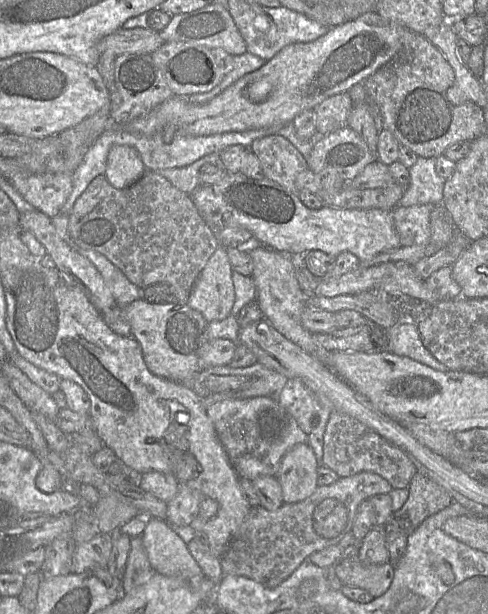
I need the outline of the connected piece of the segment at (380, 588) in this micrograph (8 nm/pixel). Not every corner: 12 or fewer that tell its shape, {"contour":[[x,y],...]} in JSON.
{"contour":[[341,558],[335,573],[344,586],[378,598],[389,589],[390,563],[365,564]]}

